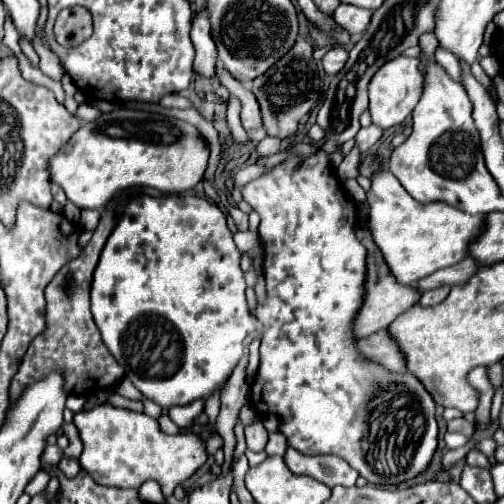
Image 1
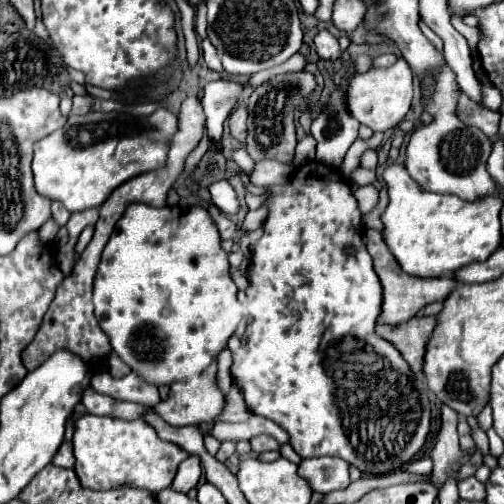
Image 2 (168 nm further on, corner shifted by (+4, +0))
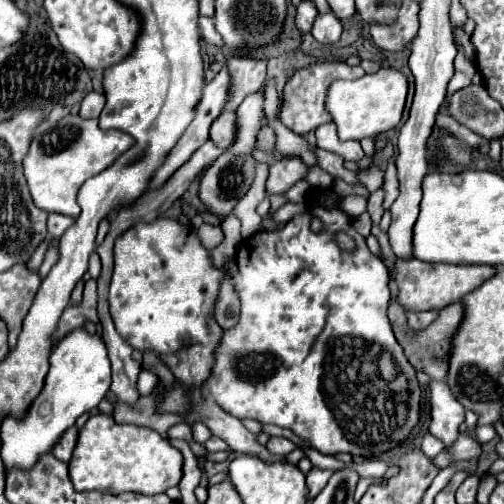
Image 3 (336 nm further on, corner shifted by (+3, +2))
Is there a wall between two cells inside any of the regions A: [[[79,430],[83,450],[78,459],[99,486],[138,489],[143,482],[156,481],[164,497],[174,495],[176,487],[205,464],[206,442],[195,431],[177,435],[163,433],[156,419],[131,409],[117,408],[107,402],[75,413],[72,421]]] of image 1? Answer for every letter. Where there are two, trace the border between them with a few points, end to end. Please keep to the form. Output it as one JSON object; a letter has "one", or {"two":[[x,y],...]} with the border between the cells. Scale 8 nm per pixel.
{"A":"one"}

